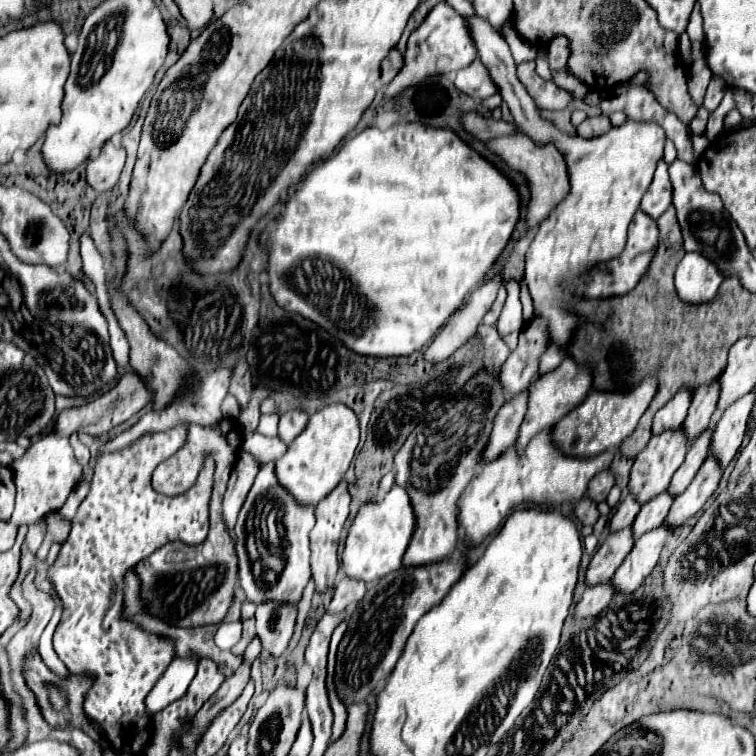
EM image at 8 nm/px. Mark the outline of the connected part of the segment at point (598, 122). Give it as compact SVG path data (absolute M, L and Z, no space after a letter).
M599 115L599 117L587 117L579 127L577 127L577 133L585 139L591 139L591 137L597 137L597 135L603 135L611 129L611 119L607 115Z

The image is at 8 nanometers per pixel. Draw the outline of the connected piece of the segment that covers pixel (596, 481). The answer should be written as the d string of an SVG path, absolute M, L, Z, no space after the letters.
M601 471L601 473L597 473L597 475L589 481L587 493L589 493L589 497L591 497L595 503L601 503L601 501L605 501L605 497L607 497L607 493L611 491L613 485L615 485L615 479L613 479L611 471Z

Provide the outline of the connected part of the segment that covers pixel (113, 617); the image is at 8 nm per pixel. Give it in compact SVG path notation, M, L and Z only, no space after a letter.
M175 427L163 433L147 433L145 437L139 437L137 441L133 441L133 445L127 445L115 453L107 453L97 461L95 473L91 479L91 491L85 497L85 501L79 505L77 515L71 521L69 537L59 551L57 563L49 571L49 581L55 593L63 601L63 615L53 634L53 648L71 673L93 673L97 677L95 685L89 689L85 697L85 711L93 721L101 723L105 739L113 745L115 751L121 751L121 753L139 755L143 747L149 743L151 731L149 731L149 717L145 711L145 697L155 685L155 681L163 675L163 671L173 661L171 641L145 633L137 625L121 619L123 575L125 571L133 569L135 563L149 557L161 545L169 541L183 541L187 545L199 545L205 541L207 531L209 531L207 503L211 495L211 485L213 485L213 461L211 459L205 461L199 481L181 495L175 495L175 497L159 495L151 487L153 469L183 445L185 433L187 433L187 427Z

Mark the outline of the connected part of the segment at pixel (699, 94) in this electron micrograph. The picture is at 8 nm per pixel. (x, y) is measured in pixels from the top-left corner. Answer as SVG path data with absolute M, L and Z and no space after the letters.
M705 57L693 61L693 67L689 69L687 85L689 85L689 95L693 97L697 107L703 105L703 97L705 97L709 79L711 79L711 69L709 69L709 65L705 65Z

